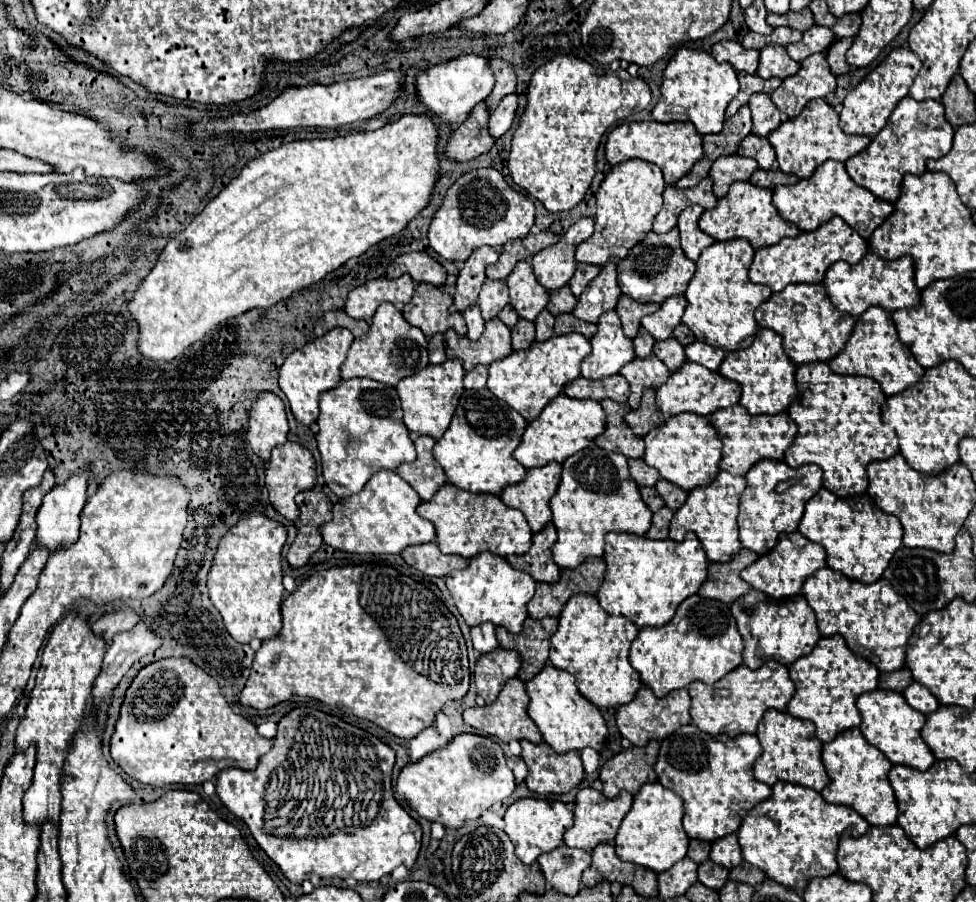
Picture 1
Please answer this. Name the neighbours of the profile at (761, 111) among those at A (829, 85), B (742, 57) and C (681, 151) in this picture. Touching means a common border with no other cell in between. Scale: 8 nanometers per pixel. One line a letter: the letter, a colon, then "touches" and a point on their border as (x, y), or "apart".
A: touches (776, 106)
B: apart
C: apart

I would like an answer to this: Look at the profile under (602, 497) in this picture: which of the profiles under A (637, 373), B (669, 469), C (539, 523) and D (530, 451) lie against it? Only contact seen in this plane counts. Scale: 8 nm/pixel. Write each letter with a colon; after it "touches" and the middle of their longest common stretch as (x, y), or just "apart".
A: apart
B: apart
C: touches (555, 493)
D: touches (577, 452)

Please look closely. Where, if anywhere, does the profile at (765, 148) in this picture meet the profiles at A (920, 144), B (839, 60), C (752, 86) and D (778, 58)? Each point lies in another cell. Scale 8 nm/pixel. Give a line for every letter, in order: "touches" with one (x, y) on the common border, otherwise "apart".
A: apart
B: apart
C: apart
D: apart

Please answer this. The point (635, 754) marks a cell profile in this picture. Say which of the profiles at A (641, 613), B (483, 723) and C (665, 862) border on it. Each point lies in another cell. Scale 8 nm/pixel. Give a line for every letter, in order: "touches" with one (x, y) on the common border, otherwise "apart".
A: apart
B: apart
C: touches (644, 785)

